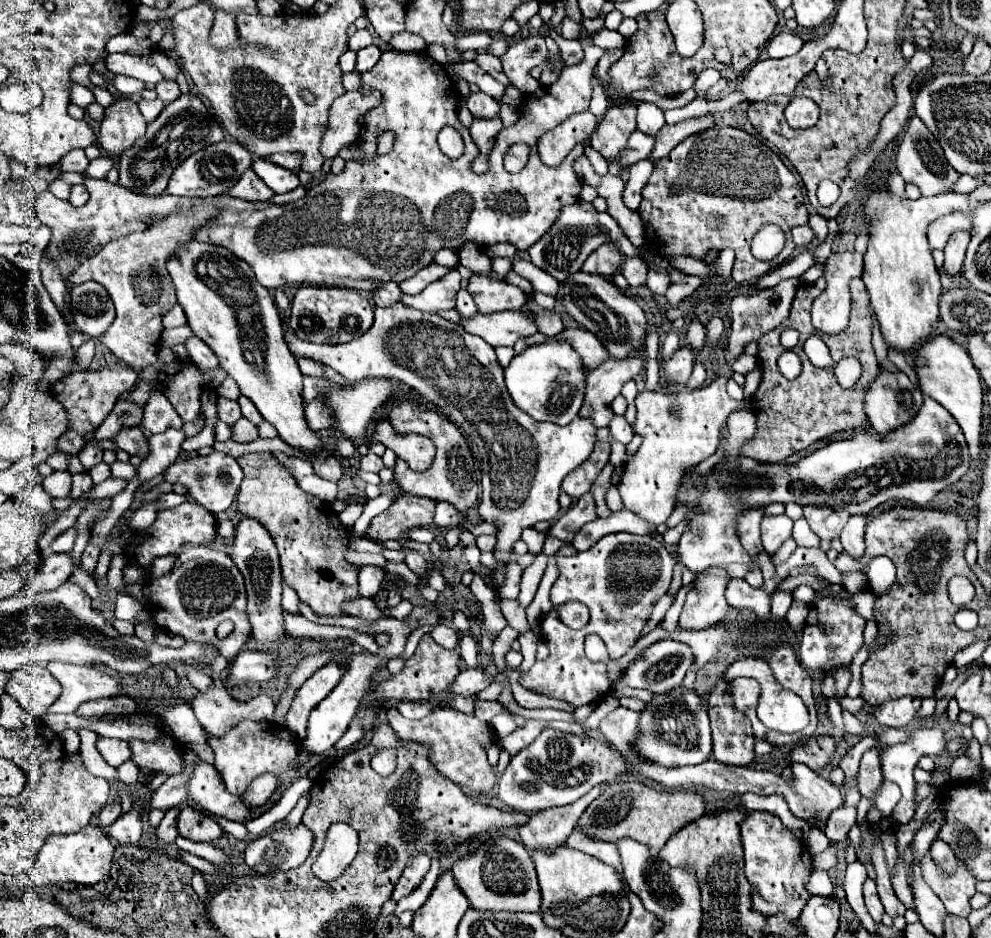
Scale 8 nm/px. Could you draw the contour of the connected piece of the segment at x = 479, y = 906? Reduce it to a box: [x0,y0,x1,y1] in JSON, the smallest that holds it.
[452,834,540,912]

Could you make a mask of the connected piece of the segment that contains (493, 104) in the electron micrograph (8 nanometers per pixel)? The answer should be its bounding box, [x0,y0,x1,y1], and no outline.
[466,92,500,118]

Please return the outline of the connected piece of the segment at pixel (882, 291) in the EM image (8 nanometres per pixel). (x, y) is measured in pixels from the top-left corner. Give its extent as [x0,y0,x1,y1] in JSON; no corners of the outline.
[862,192,970,350]

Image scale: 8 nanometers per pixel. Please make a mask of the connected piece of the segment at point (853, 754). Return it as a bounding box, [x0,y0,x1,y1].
[838,736,878,780]

